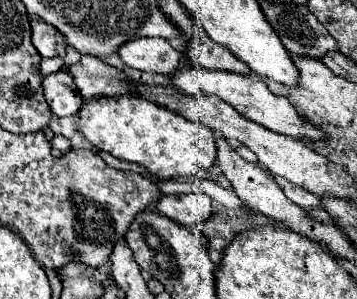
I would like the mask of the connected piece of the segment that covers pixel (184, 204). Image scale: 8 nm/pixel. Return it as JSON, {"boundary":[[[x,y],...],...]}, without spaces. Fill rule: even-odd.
{"boundary":[[[184,193],[184,195],[162,195],[156,203],[156,209],[180,225],[196,225],[204,223],[214,207],[212,199],[204,193]]]}

